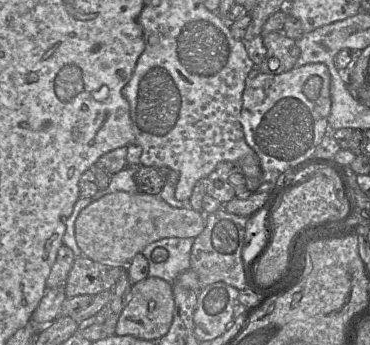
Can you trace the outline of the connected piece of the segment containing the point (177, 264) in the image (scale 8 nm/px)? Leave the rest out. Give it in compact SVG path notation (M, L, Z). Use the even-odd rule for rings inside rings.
M170 237L148 244L141 253L149 263L149 276L173 283L177 276L190 269L190 255L195 238ZM156 248L168 251L168 258L163 262L154 262L152 253Z

